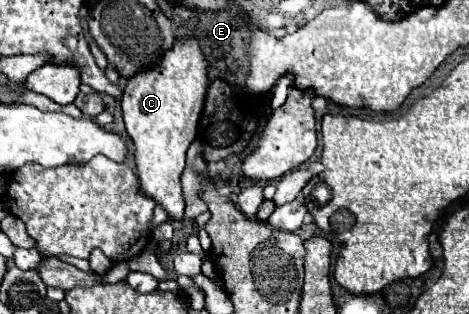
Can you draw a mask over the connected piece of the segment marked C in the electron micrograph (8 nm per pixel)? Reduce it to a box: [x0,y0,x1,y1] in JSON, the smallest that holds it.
[122,35,208,217]

